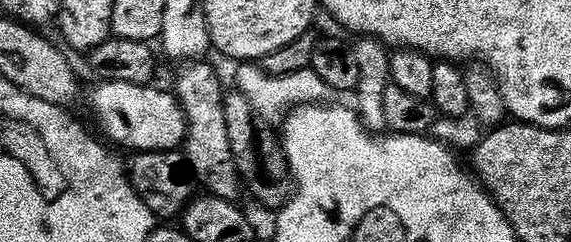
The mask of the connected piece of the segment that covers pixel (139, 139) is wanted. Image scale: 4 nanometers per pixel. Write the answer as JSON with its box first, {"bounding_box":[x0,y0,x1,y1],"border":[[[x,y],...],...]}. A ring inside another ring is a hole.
{"bounding_box":[94,80,187,153],"border":[[[115,80],[99,85],[94,92],[94,112],[106,131],[107,141],[115,140],[126,148],[134,147],[133,151],[139,153],[169,152],[177,149],[187,139],[186,112],[173,91],[161,92],[155,86]]]}

